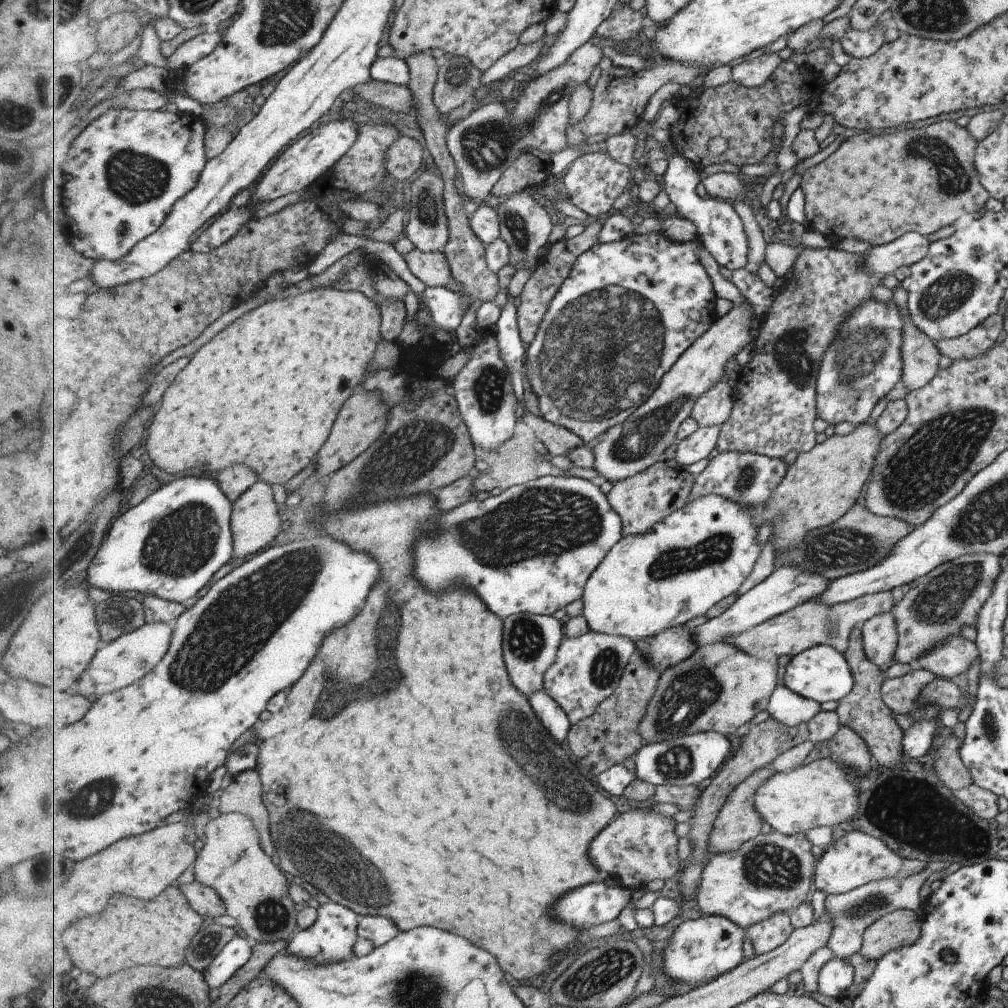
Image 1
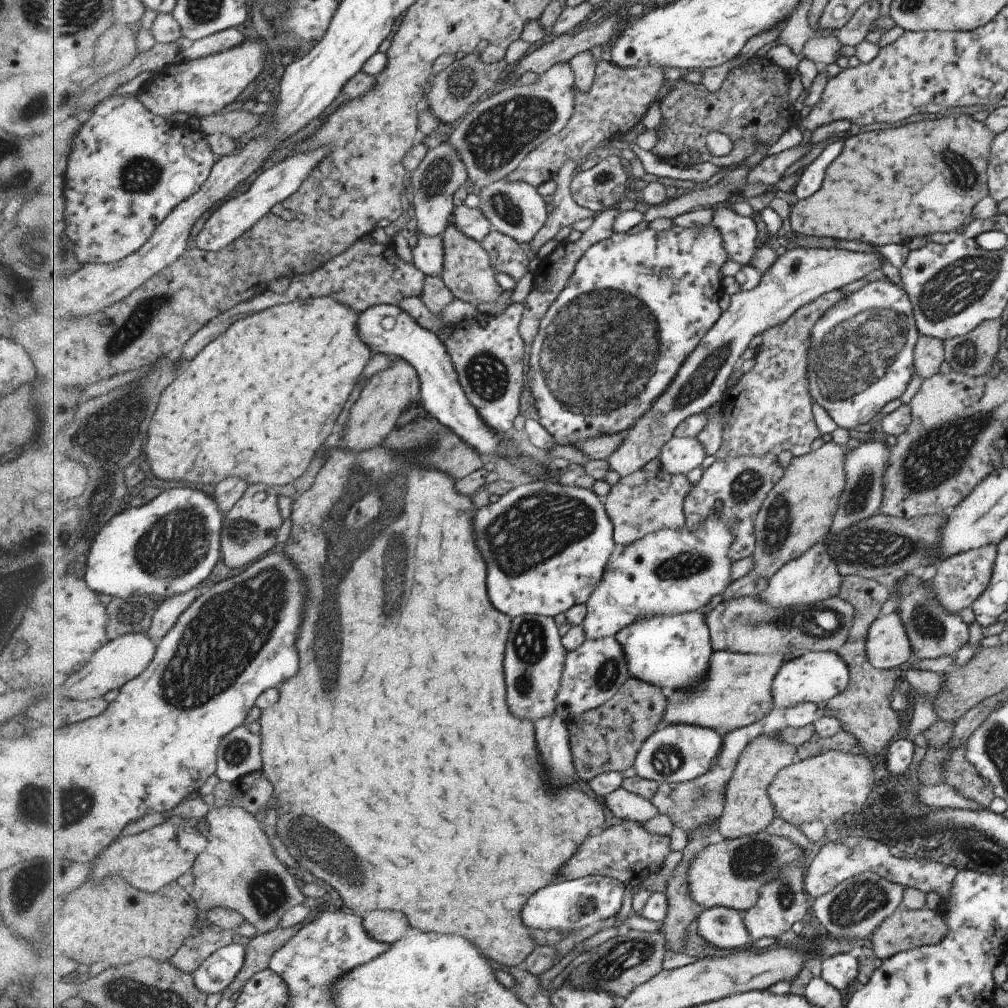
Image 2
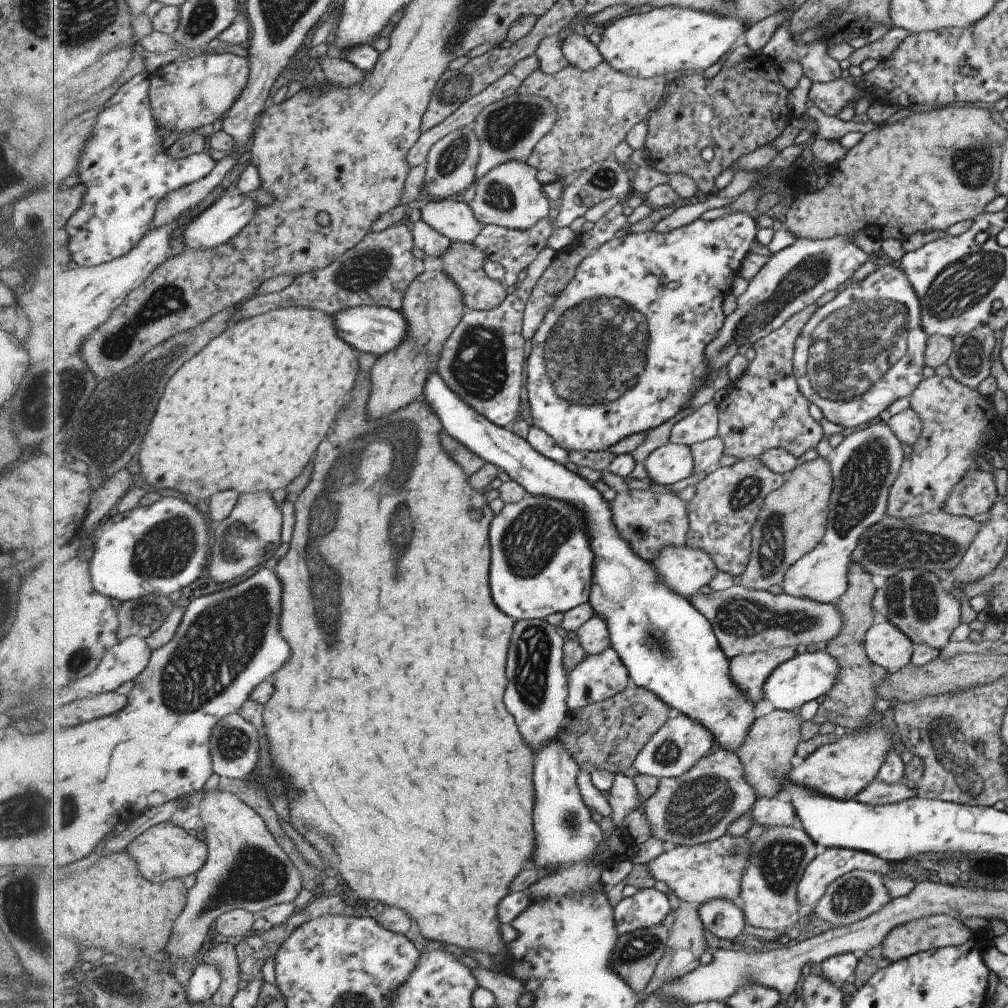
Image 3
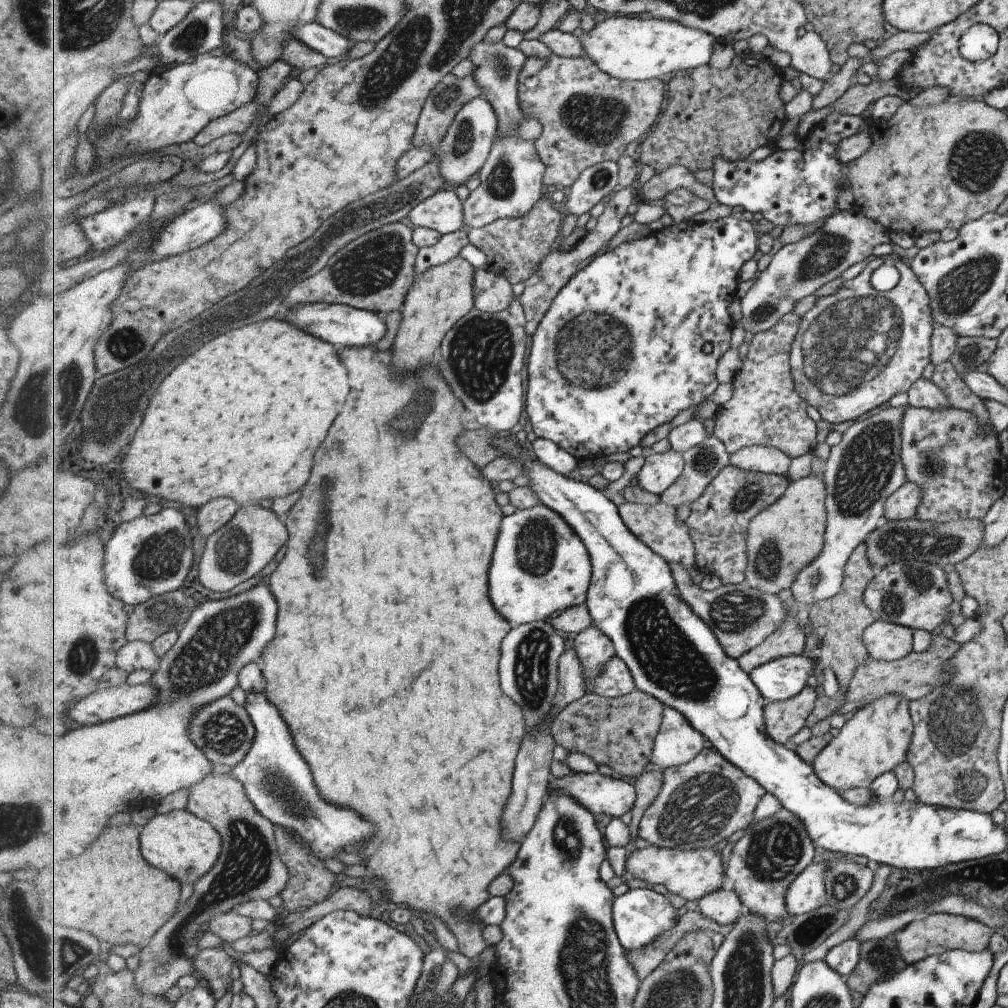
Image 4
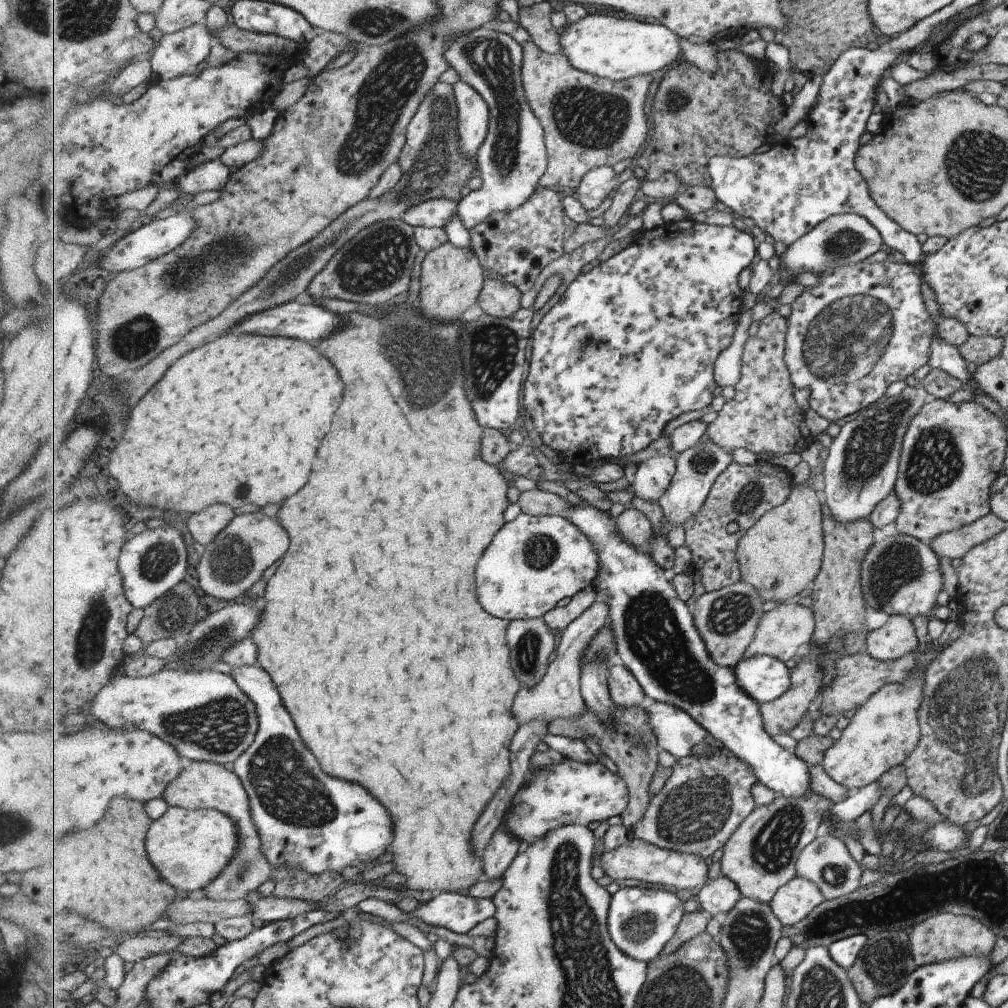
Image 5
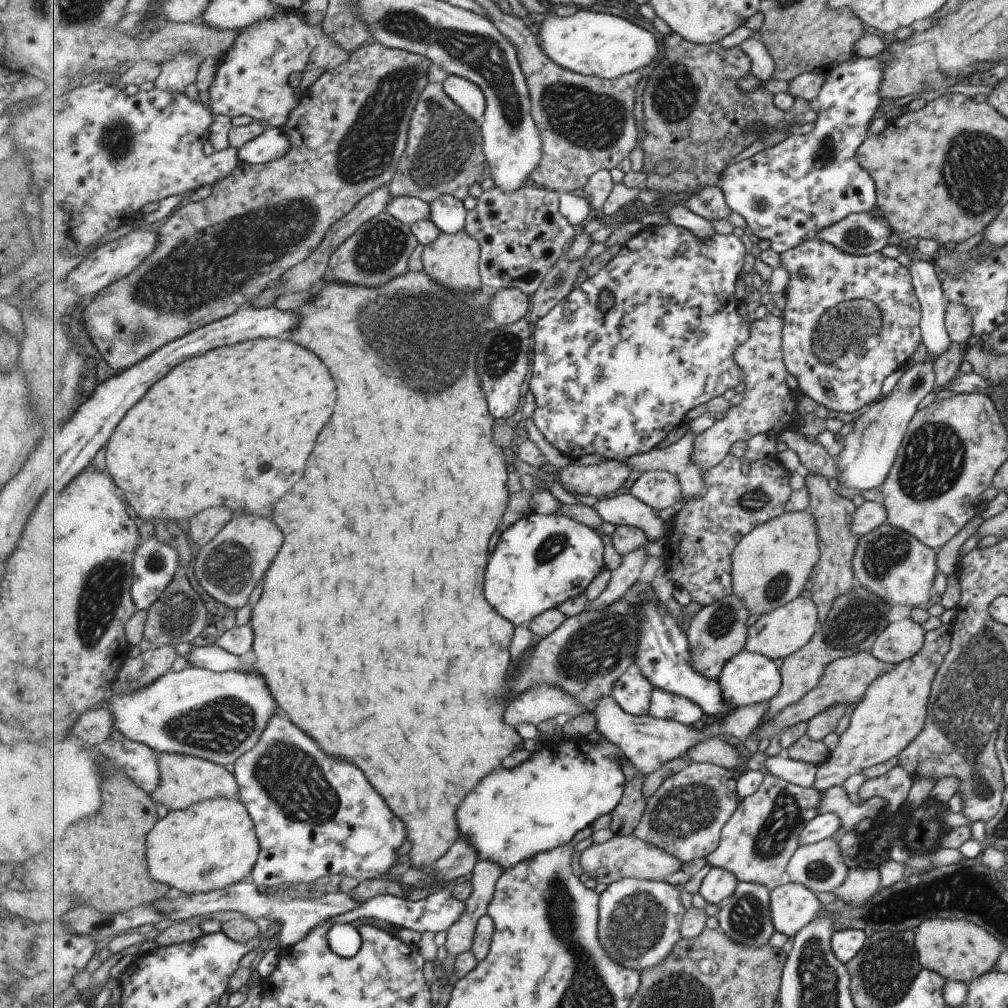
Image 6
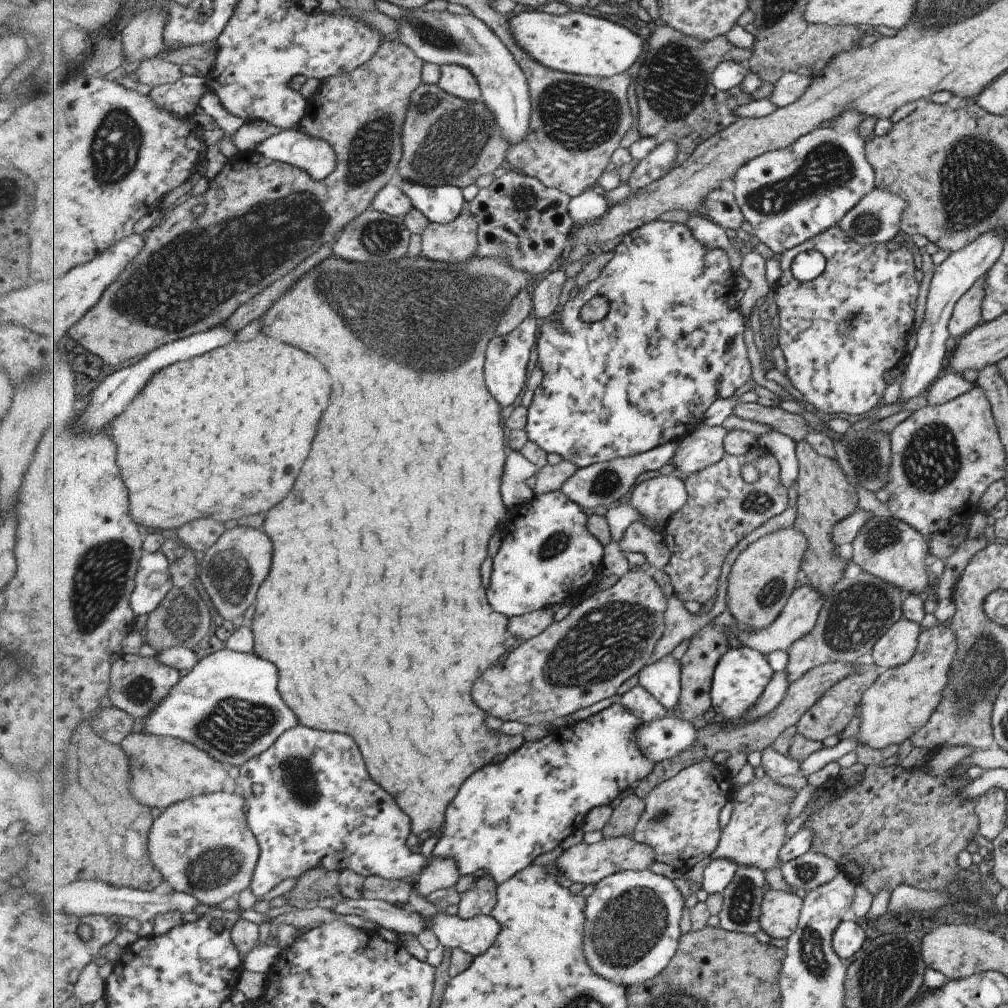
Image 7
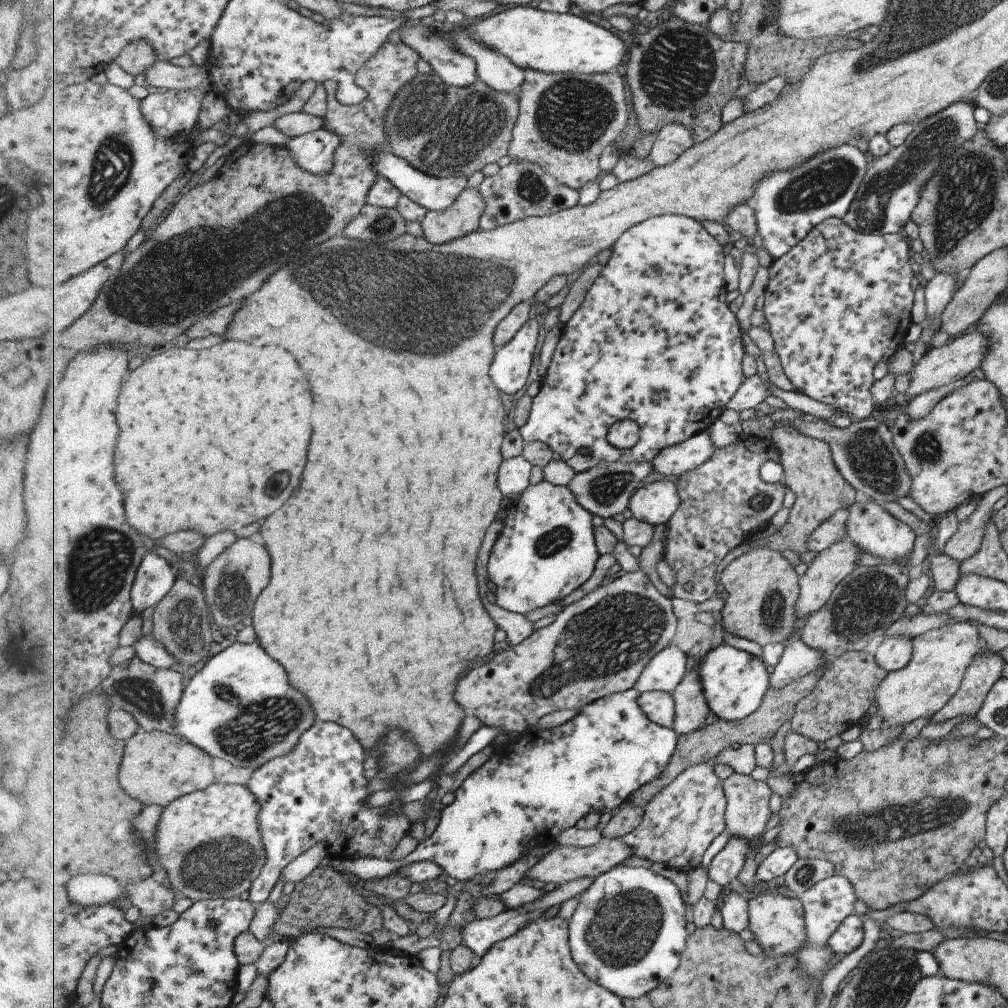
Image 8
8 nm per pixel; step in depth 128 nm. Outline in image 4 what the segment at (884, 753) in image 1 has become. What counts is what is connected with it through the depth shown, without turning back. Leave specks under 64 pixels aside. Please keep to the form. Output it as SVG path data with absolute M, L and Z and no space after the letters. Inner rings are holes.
M861 543L851 552L846 567L843 568L843 582L839 592L829 600L811 604L806 648L802 655L811 658L818 667L816 678L813 678L816 686L815 704L805 724L809 728L826 717L829 718L845 704L845 692L848 692L848 684L855 674L855 668L865 666L871 660L866 646L863 645L862 636L876 618L863 601L863 592L874 574L866 556L865 544Z

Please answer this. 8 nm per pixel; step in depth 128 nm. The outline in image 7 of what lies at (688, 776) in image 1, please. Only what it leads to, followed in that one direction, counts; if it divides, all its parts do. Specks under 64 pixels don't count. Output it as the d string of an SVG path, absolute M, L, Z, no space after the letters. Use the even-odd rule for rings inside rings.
M670 656L661 658L641 670L638 684L673 714L681 702L681 664Z

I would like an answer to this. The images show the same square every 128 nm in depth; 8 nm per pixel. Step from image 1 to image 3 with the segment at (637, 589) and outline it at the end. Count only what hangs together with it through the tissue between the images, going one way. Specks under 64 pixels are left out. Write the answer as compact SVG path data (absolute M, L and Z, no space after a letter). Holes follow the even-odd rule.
M667 546L661 554L647 560L661 574L661 580L677 594L691 600L719 571L709 552L691 546ZM595 614L587 624L583 624L577 632L577 640L586 656L601 654L611 645L610 629L607 620Z

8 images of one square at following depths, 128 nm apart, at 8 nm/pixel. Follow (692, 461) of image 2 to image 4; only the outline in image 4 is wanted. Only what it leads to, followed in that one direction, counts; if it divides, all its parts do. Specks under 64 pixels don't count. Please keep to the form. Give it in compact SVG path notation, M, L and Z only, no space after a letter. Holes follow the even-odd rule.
M670 449L646 458L638 473L638 485L655 495L662 495L685 474L683 453Z

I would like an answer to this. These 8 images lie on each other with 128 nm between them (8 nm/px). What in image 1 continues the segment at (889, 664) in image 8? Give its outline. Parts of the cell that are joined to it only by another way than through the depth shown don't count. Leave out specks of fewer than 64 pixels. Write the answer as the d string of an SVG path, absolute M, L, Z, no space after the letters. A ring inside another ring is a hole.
M890 611L879 613L861 624L862 648L865 655L878 667L893 663L898 634Z

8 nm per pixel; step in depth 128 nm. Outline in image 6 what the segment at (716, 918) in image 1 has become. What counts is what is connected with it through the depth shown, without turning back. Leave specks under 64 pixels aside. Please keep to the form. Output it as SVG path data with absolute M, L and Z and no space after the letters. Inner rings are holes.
M713 867L702 880L699 894L704 900L717 907L722 907L725 898L731 898L737 890L738 878L723 868Z

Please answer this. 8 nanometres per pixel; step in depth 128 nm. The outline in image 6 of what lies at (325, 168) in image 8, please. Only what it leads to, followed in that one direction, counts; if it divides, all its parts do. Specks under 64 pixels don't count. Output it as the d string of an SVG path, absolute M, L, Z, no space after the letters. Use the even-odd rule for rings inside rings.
M268 127L263 134L245 143L238 150L238 156L245 163L265 164L287 156L291 149L289 132L279 127Z

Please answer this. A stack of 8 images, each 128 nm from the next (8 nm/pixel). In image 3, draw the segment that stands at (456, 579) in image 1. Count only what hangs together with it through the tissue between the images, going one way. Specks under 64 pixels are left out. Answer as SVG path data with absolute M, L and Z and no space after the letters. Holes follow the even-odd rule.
M362 305L359 307L347 308L337 314L335 318L335 328L337 334L351 346L363 353L370 353L377 356L377 359L385 356L387 352L399 348L407 336L409 336L409 322L401 310L383 306ZM439 370L431 372L422 399L437 412L444 431L481 456L486 463L499 466L527 491L523 500L505 503L497 513L495 524L491 524L491 588L499 608L518 622L545 619L555 613L565 614L577 606L590 603L595 608L595 614L607 620L610 643L629 670L632 685L655 692L669 706L679 709L681 714L705 724L717 738L718 746L739 750L747 742L751 726L758 720L755 718L755 702L749 700L747 692L733 682L729 670L730 658L723 652L711 622L695 608L695 604L667 586L655 566L629 546L613 524L611 503L603 498L603 494L579 474L569 472L563 464L537 452L526 439L490 422L467 400L463 400L463 396L449 388Z

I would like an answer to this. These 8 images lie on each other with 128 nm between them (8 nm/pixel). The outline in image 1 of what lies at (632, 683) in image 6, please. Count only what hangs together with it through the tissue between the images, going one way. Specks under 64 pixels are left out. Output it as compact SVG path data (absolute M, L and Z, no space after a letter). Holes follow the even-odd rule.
M587 631L579 637L567 639L558 652L558 662L546 672L545 688L570 716L572 726L580 720L593 716L599 705L607 700L618 688L631 657L636 652L635 640L621 635L606 635L595 631Z

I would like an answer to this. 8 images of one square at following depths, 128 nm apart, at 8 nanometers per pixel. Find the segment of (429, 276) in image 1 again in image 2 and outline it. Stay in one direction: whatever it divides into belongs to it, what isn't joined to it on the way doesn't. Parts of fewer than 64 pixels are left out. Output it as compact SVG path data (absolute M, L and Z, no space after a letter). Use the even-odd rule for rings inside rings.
M415 230L417 245L409 255L415 266L426 276L441 276L444 269L444 238L442 235L429 236Z

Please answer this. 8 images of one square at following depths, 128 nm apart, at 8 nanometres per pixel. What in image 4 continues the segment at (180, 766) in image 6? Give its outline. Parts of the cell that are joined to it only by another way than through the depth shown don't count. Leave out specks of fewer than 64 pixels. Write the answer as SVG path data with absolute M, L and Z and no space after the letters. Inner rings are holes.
M231 771L223 772L223 774L221 772L211 772L203 778L200 785L197 782L195 786L192 786L187 810L195 816L199 816L201 820L211 822L217 828L217 832L221 834L221 840L223 840L223 848L221 848L221 856L215 862L215 866L203 878L199 878L199 881L193 886L193 894L183 904L183 908L153 936L153 940L140 953L140 963L135 971L135 983L137 989L145 992L145 994L165 994L169 988L173 988L177 984L179 978L193 975L193 972L197 970L195 958L200 952L197 948L197 941L207 930L210 920L221 914L232 912L233 908L239 908L245 902L251 902L251 900L255 902L268 901L275 896L279 896L289 882L289 872L279 858L273 822L259 812L254 802L247 796L243 784L233 776Z

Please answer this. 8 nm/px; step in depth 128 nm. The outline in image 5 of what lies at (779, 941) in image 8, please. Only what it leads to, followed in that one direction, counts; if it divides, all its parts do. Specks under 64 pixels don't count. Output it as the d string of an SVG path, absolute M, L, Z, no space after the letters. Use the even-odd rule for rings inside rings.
M797 876L775 894L770 906L784 926L795 926L803 922L823 903L817 887L817 884L813 884L807 878Z

